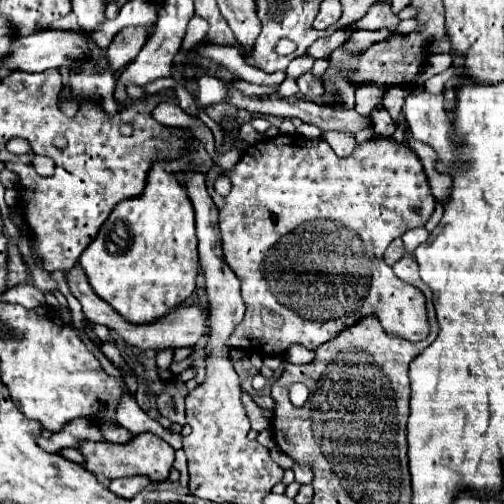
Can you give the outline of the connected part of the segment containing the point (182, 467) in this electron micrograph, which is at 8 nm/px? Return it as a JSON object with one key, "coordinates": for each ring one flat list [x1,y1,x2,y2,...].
{"coordinates":[[179,449,175,452,175,460,173,467,179,471,180,479,179,483,182,487,188,487,188,467,187,467,187,458,183,449]]}

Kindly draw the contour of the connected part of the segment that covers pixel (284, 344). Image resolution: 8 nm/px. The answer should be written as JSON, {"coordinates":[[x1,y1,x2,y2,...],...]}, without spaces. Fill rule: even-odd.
{"coordinates":[[280,133,276,137,270,137,270,139,254,143,252,147,248,147,242,153,242,157,240,157,238,165,234,167,234,171,228,173,232,189,230,189,230,193,226,197,222,197,222,195,218,195,214,191,214,181,216,181,216,177,220,173,222,173,222,169,214,167,206,175,206,189,210,189,210,197,214,197,212,201,218,207,218,227,220,227,220,233,222,233,224,261,240,277,242,299,246,303,246,315,244,315,242,323,234,327,234,333,228,339,228,345,232,349,246,349,246,351,254,351,254,353,262,353,262,355,282,355,292,345,304,345,306,349,316,349,318,345,334,339,340,331,352,327,354,323,358,323,362,317,368,317,368,315,376,315,382,321,382,329,386,329,386,333,390,333,392,337,402,337,406,341,422,341,428,335,428,319,426,319,426,307,424,307,422,293,418,289,414,289,412,285,400,281,382,259,386,247,396,237,402,237,408,229,424,227,426,221,430,219,430,215,434,213,434,207,436,207,436,201,434,201,434,197,430,193,422,163,408,147,396,143,392,137,382,137,380,135,380,137,372,137,370,141,358,145,350,157,340,159,330,149,330,145,326,145,326,141,322,141,322,139,310,141,310,139,306,139,306,137,298,135,298,133,292,133,292,135,282,135],[416,205,420,205,420,213,414,211],[316,259,344,259,344,261,342,263,338,261,336,267,330,269,326,275,316,275]]}

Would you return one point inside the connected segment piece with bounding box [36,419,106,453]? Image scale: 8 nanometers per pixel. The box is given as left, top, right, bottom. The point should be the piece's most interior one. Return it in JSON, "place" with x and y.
{"place":[78,430]}

